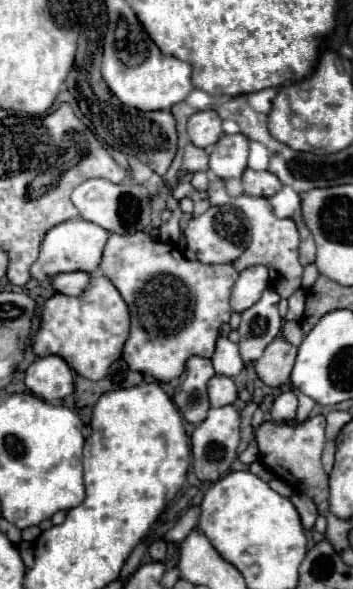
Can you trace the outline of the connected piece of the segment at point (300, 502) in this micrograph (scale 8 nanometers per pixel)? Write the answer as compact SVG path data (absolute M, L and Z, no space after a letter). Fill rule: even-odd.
M293 495L291 497L291 503L299 511L299 517L301 517L303 527L305 529L311 529L315 525L315 519L317 519L317 507L315 507L315 503L309 497L305 497L305 495Z

